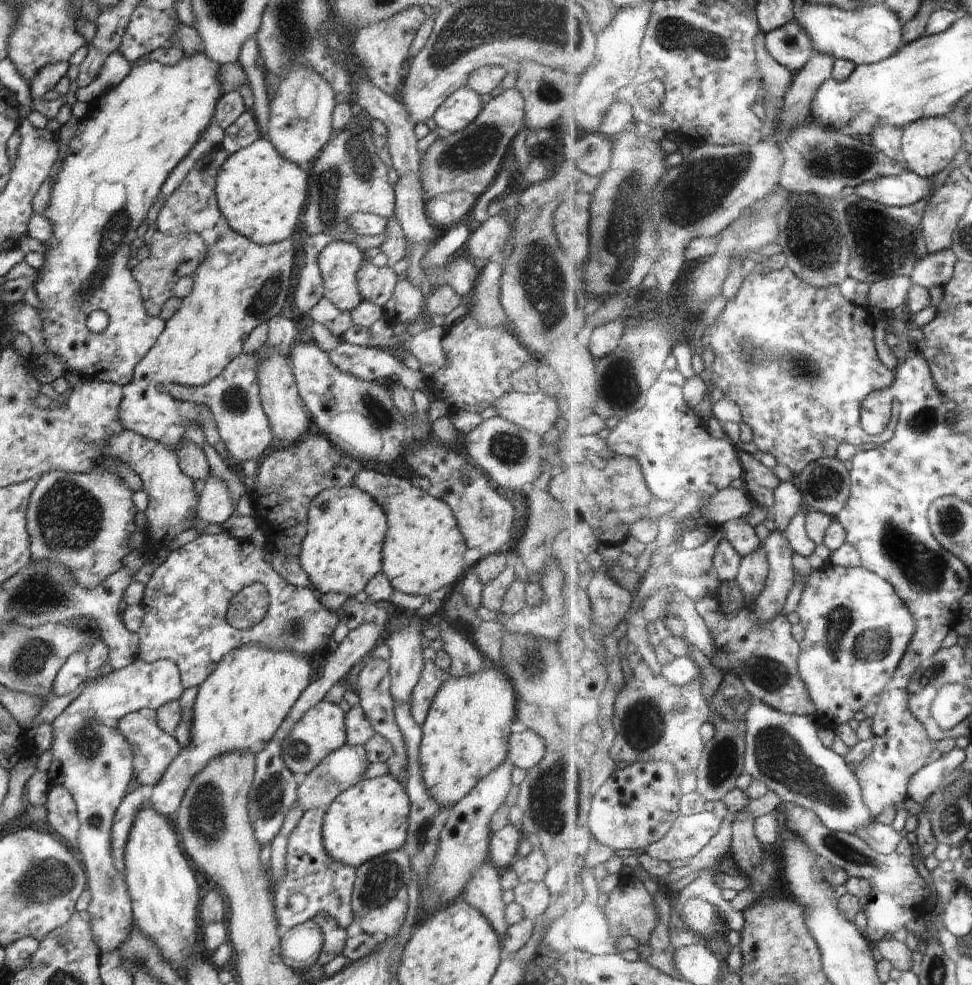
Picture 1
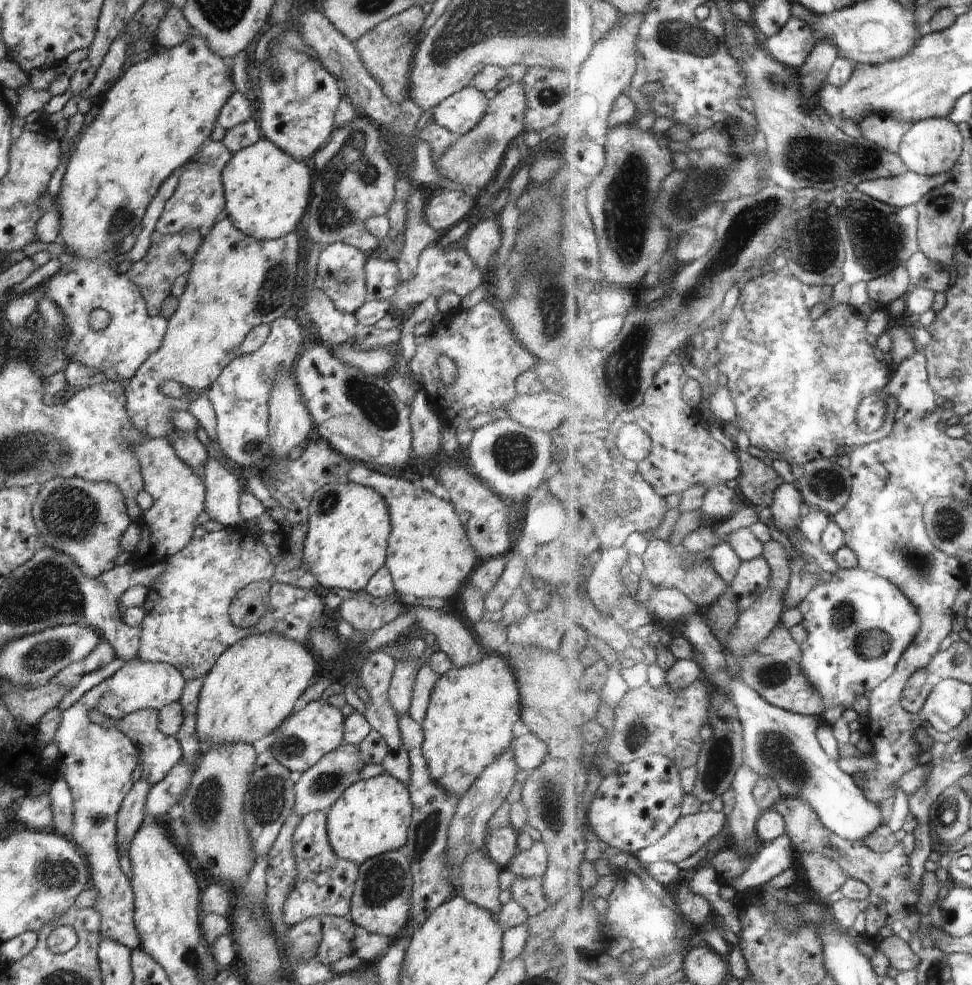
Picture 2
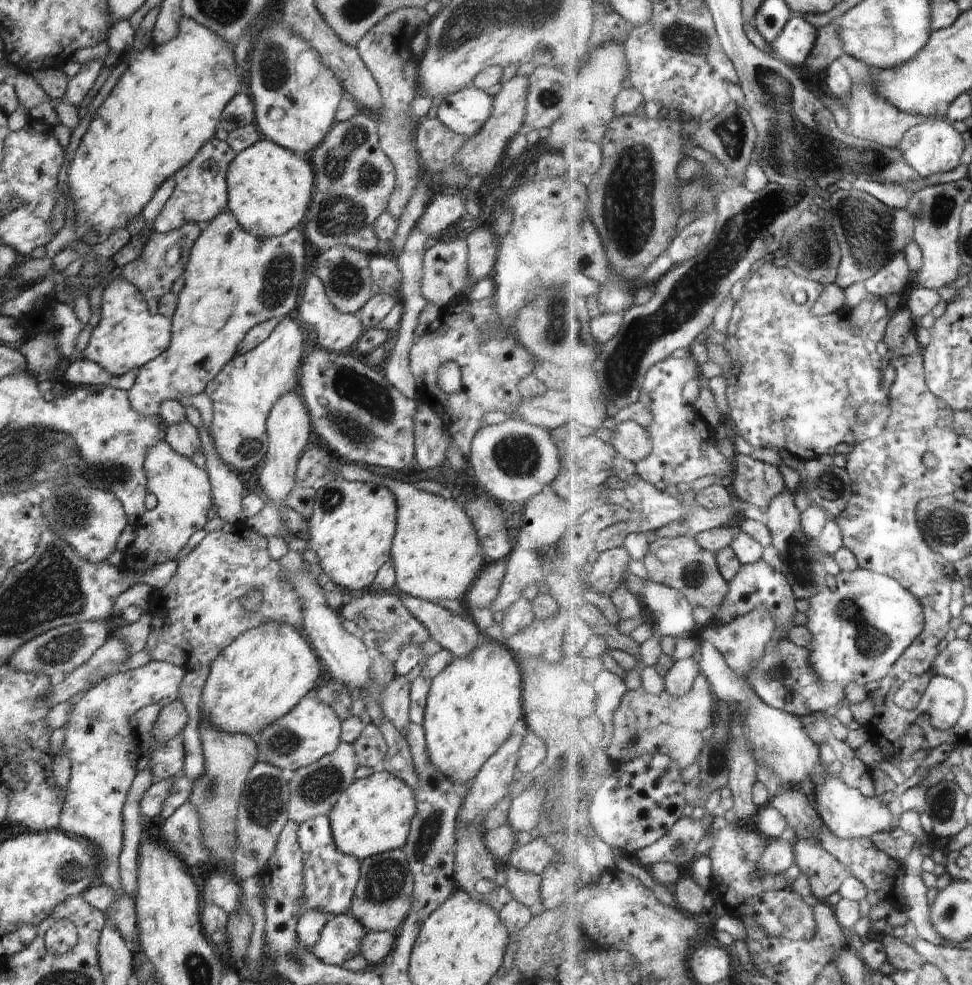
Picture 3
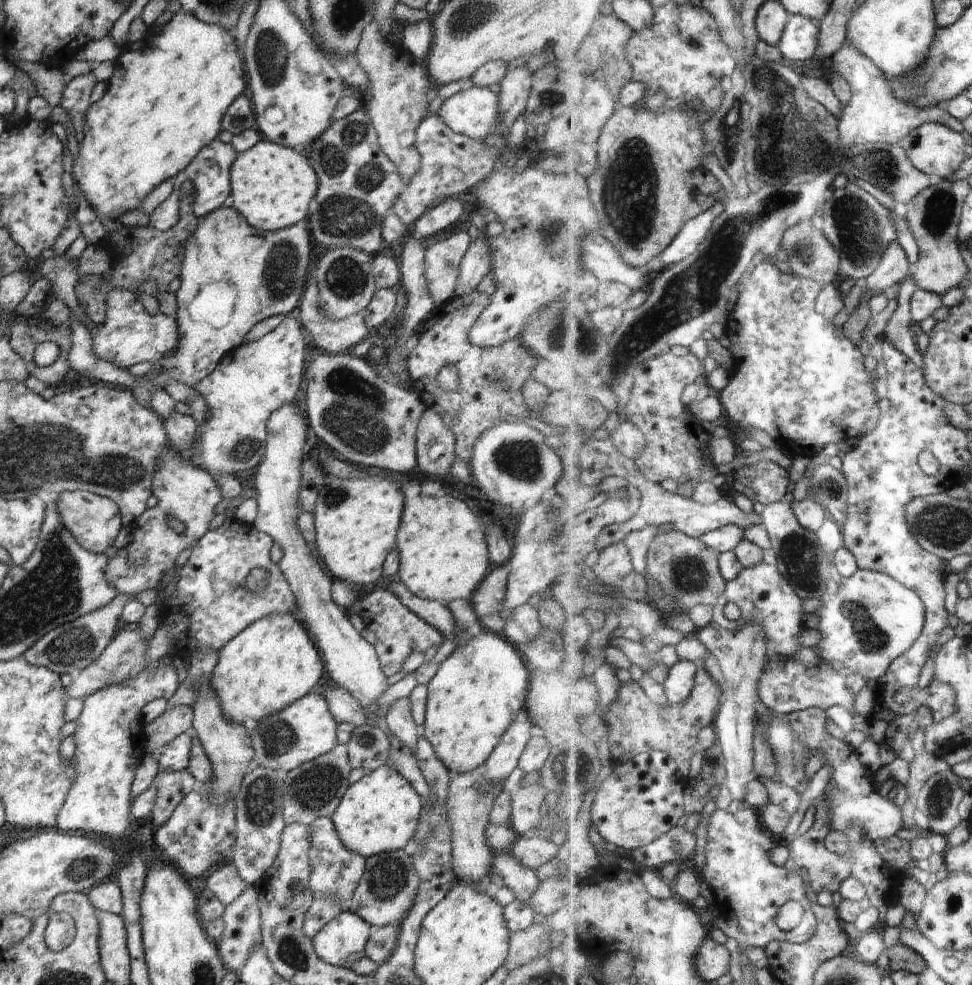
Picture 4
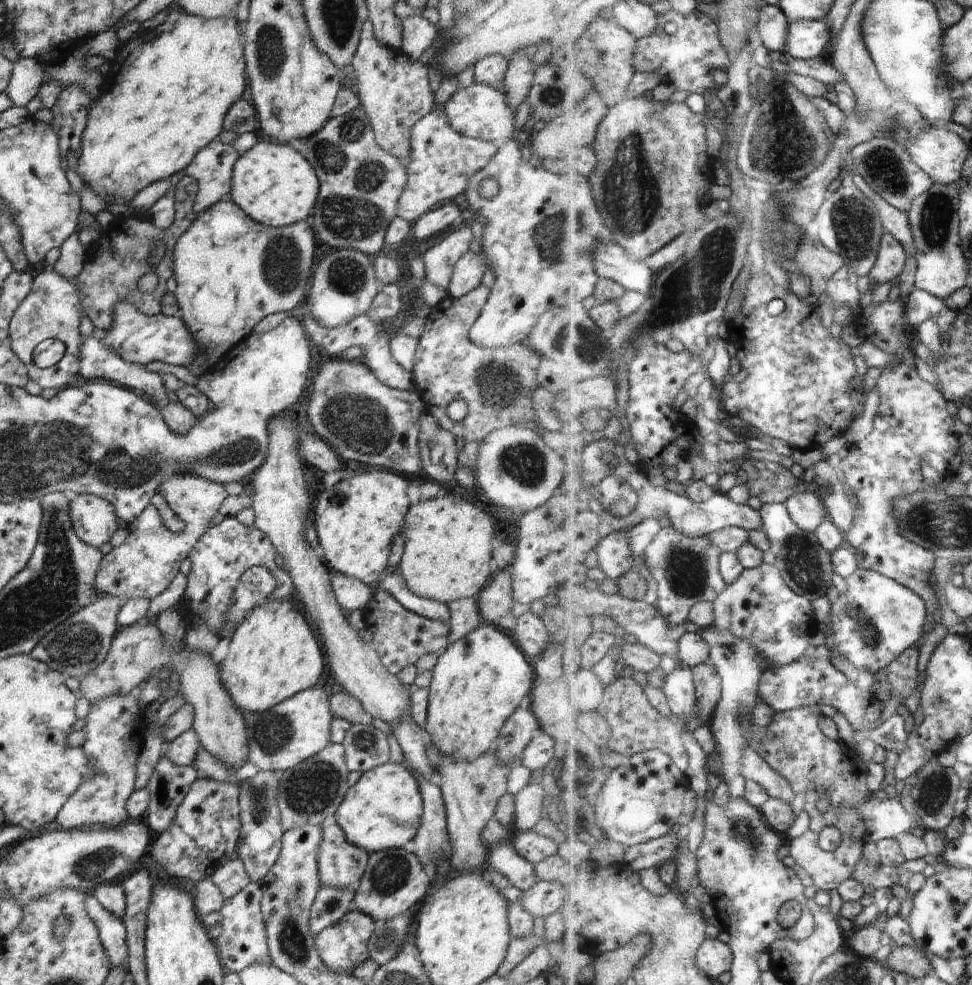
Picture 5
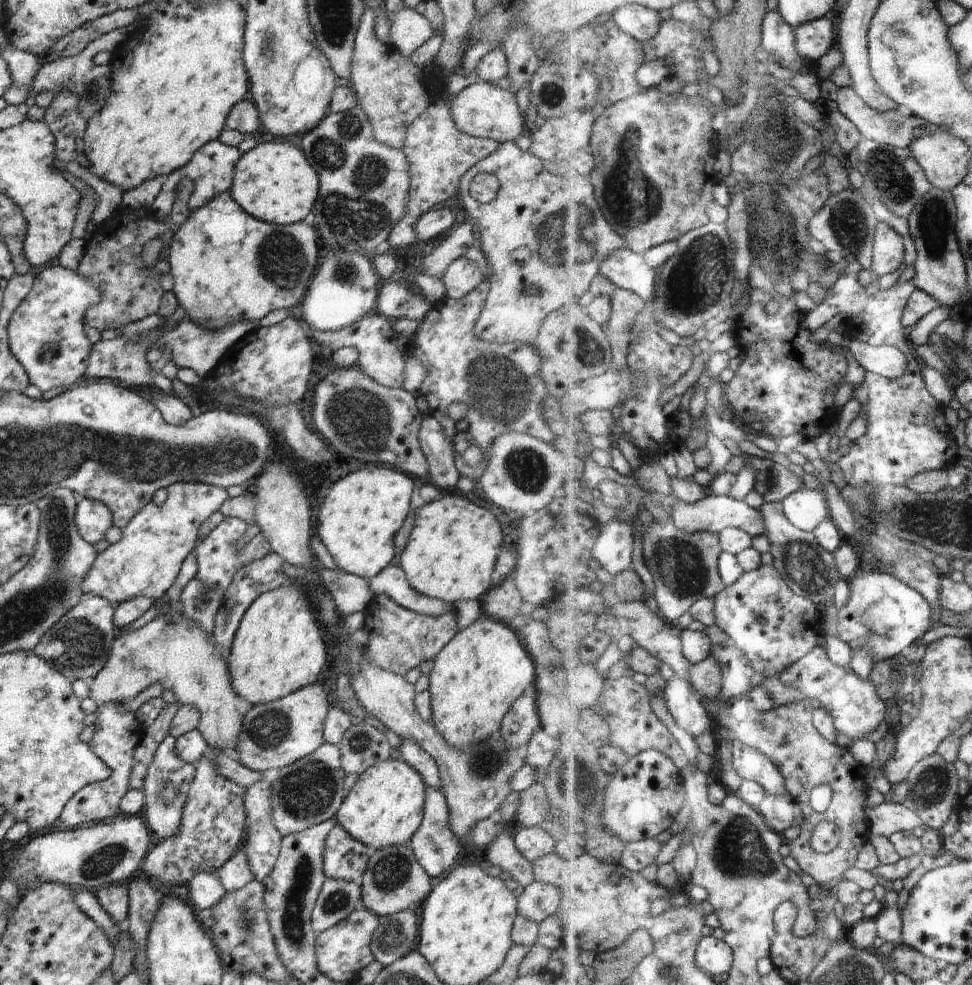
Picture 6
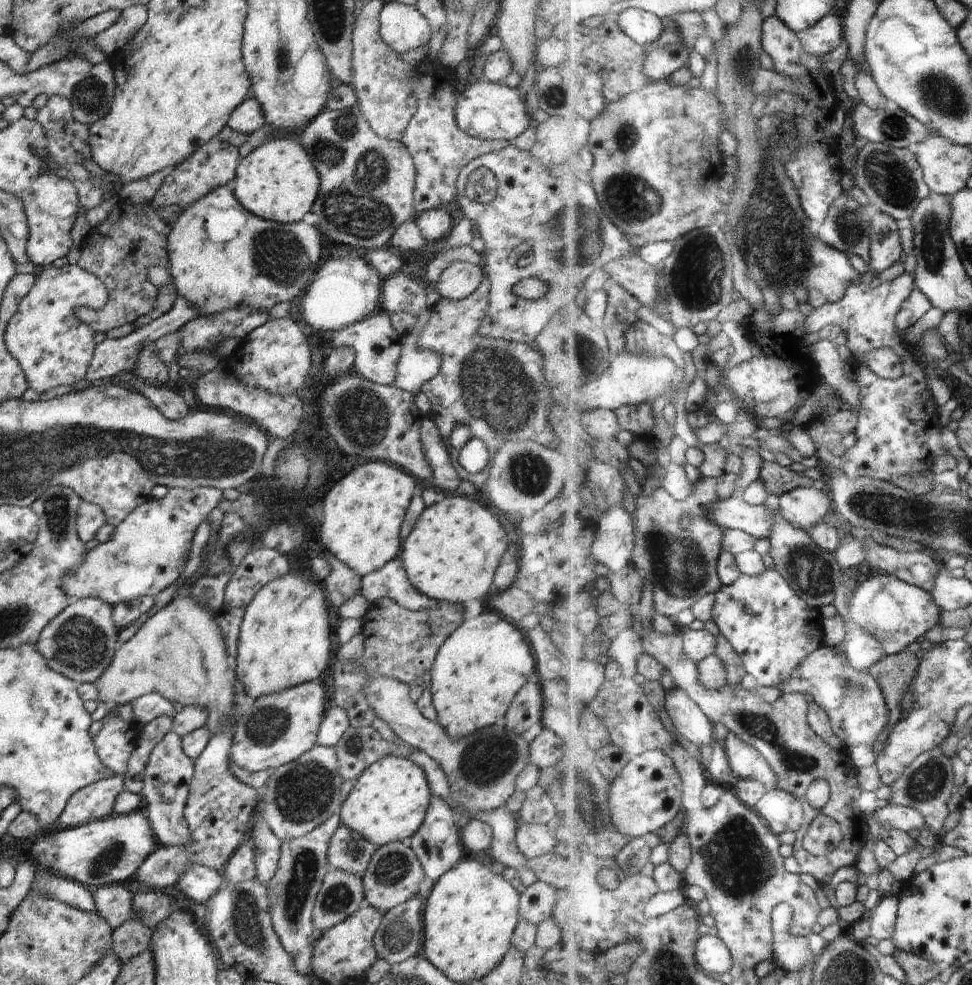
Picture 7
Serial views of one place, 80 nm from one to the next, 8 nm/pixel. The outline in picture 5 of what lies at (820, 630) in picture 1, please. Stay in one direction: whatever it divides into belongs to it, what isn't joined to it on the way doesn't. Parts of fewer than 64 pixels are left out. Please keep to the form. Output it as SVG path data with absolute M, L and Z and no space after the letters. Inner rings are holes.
M860 567L850 578L847 578L850 588L838 602L834 604L834 612L831 624L836 636L828 638L828 646L834 650L840 648L840 654L846 654L860 670L870 670L874 674L882 672L886 666L890 666L898 656L911 649L927 632L927 624L930 620L929 606L921 594L907 587L901 582L886 576L878 571L871 571Z

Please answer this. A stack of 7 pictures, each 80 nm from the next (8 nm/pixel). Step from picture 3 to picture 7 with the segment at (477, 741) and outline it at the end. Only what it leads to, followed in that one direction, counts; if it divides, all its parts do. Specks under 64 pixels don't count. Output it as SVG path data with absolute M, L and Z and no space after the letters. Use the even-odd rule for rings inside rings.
M486 607L476 618L464 620L438 649L430 669L429 689L437 723L451 739L496 724L534 670L535 659L524 634L514 623Z

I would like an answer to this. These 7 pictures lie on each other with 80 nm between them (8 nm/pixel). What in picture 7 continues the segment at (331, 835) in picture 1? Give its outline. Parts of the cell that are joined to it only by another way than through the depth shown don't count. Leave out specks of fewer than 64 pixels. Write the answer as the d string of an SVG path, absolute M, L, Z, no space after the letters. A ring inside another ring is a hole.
M394 751L371 764L356 779L348 797L341 804L338 815L342 825L381 847L410 838L422 826L431 796L424 771Z

